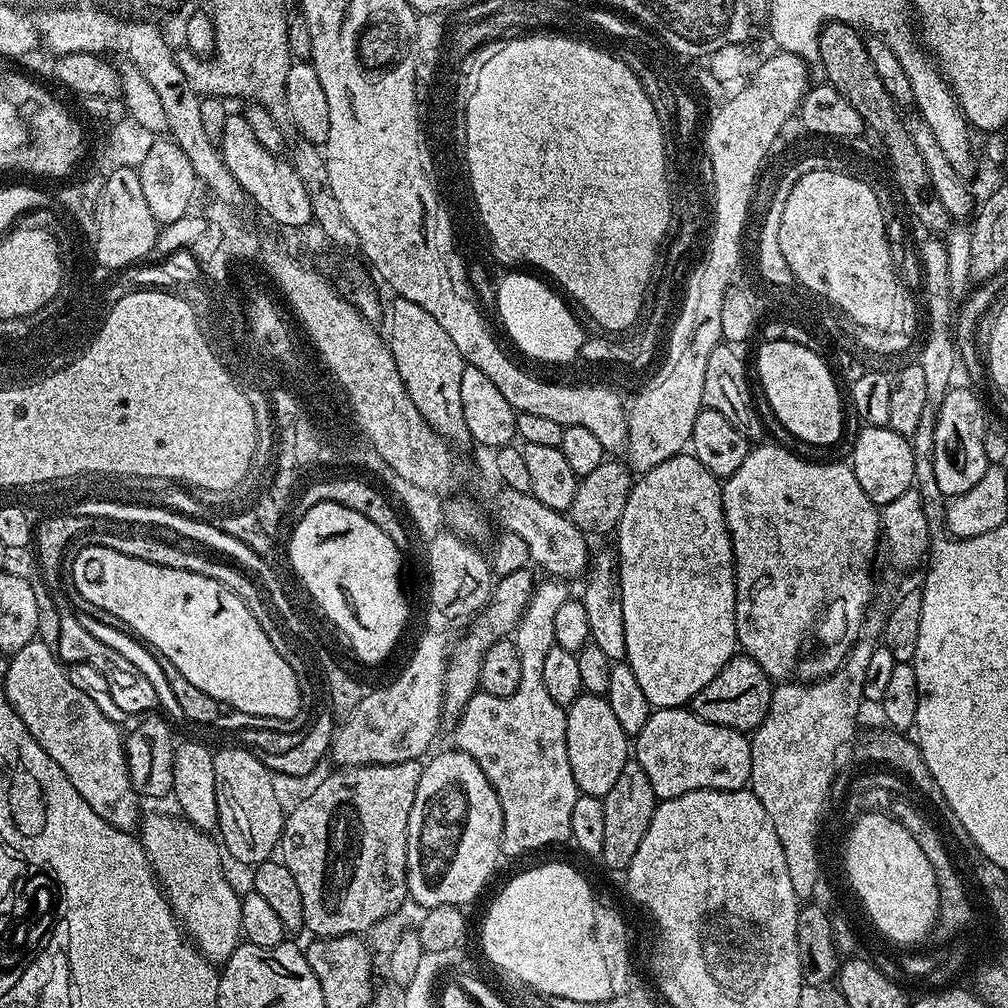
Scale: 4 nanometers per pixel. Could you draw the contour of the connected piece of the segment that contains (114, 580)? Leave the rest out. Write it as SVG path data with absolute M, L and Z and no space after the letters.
M90 545L85 546L74 560L70 584L76 587L77 594L86 603L101 608L96 609L101 613L109 612L104 614L119 622L160 656L170 658L170 662L174 662L174 666L178 666L178 670L182 670L182 674L186 674L186 678L190 678L198 690L206 690L206 694L210 694L210 698L221 705L229 704L229 709L266 718L288 720L301 715L302 695L294 670L271 645L266 631L255 620L250 609L214 578L190 570L155 565L154 562L130 557L106 546Z

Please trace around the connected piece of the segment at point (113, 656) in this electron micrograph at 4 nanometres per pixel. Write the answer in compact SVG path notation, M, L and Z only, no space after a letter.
M64 600L57 606L56 616L54 651L65 665L89 664L113 688L113 698L125 700L134 711L140 712L139 714L147 713L151 709L148 707L157 703L154 686L150 686L150 682L146 682L146 674L142 674L138 670L138 666L126 662L126 658L122 658L122 654L118 654L118 650L110 650L110 646L106 646L106 642L98 642L98 638L94 638L94 634L90 634L90 630L86 630L86 626L82 626L80 616L72 609L70 601Z

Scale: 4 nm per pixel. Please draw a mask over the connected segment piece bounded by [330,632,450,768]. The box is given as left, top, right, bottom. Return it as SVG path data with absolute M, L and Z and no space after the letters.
M428 632L416 644L408 665L400 672L397 680L389 682L385 688L376 688L373 692L365 691L348 718L335 729L330 749L330 760L336 766L357 768L367 764L397 764L407 760L420 760L423 752L432 744L436 731L440 728L444 710L444 675L448 669L450 640L440 632Z

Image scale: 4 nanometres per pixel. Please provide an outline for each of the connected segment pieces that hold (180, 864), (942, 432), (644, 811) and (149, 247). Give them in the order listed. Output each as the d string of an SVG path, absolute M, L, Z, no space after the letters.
M159 810L153 812L153 816L145 815L139 825L140 845L180 927L207 960L223 965L242 942L242 896L230 886L225 861L220 861L221 845L183 818L173 818Z
M971 387L949 388L938 411L937 426L934 429L934 475L942 494L947 498L961 496L970 486L975 486L978 478L986 474L989 462L984 445L984 412L980 409L980 400Z
M629 758L626 766L622 766L622 774L614 781L610 794L603 798L604 802L604 840L599 859L614 871L623 873L634 862L634 854L638 854L638 845L646 835L646 826L650 826L650 818L658 803L654 794L654 786L650 786L650 778L646 778L646 770L634 758Z
M130 166L125 171L116 172L109 181L104 196L98 243L100 260L114 270L123 270L143 261L143 256L152 256L156 251L156 239L160 234L161 225L157 224L154 214L150 214L150 206L142 195L139 171Z

